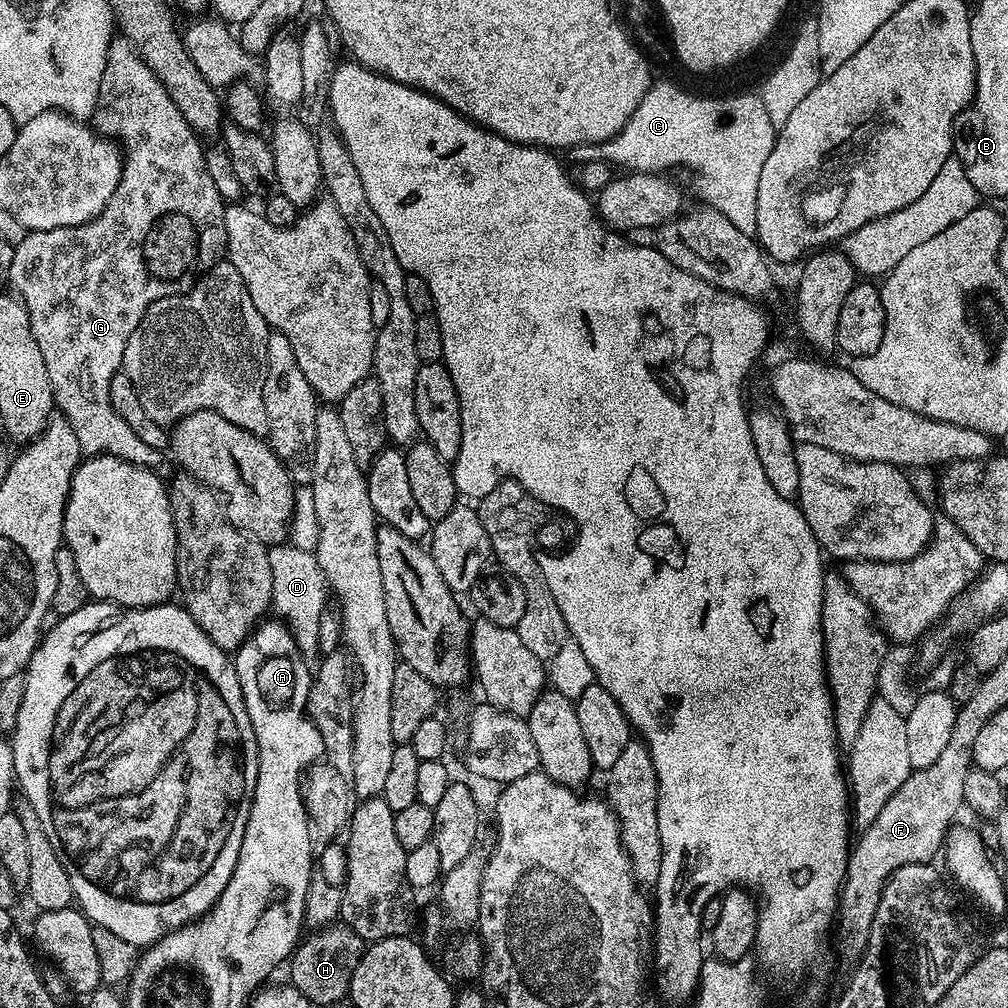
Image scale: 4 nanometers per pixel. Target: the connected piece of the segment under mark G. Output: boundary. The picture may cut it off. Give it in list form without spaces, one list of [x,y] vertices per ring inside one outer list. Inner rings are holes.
[[[116,38],[113,39],[112,45],[108,47],[106,70],[102,74],[102,82],[98,90],[98,102],[96,103],[96,109],[92,111],[90,120],[96,132],[111,141],[115,141],[122,149],[123,168],[117,189],[114,190],[110,200],[106,202],[105,208],[96,217],[84,224],[74,225],[71,228],[46,229],[41,232],[29,231],[14,250],[14,263],[10,265],[8,284],[11,291],[22,301],[30,314],[30,330],[34,334],[34,342],[38,342],[38,350],[42,350],[42,362],[46,362],[46,374],[50,374],[50,386],[52,387],[52,398],[55,407],[58,409],[59,415],[63,416],[74,430],[81,453],[88,458],[93,456],[117,456],[131,464],[156,470],[159,469],[160,456],[162,456],[161,449],[146,446],[146,442],[142,442],[142,438],[138,438],[138,434],[134,434],[134,430],[130,430],[130,426],[126,426],[123,418],[116,413],[110,402],[110,382],[114,378],[114,374],[121,371],[126,342],[130,342],[130,334],[134,334],[138,322],[144,317],[144,311],[162,298],[177,295],[189,283],[188,271],[191,270],[192,263],[195,260],[200,260],[201,269],[207,270],[225,255],[228,246],[226,226],[224,225],[226,201],[220,196],[206,168],[206,162],[204,161],[206,148],[204,144],[200,145],[202,143],[201,137],[189,126],[186,118],[182,118],[182,112],[178,110],[174,98],[170,98],[166,86],[162,86],[162,82],[156,77],[154,70],[150,70],[150,66],[146,66],[146,62],[136,53],[136,47],[129,40]]]

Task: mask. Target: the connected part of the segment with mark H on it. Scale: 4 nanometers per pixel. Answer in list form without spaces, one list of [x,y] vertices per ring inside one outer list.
[[[343,922],[309,931],[296,945],[296,951],[290,957],[291,987],[297,988],[313,1006],[338,1003],[340,999],[348,996],[354,970],[364,957],[365,947],[363,938]]]

